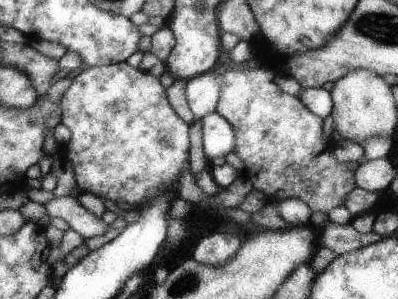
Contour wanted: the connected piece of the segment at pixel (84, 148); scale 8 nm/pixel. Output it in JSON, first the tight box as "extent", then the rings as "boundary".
{"extent":[58,62,189,207],"boundary":[[[126,62],[87,68],[73,79],[60,105],[63,107],[63,124],[71,131],[71,141],[58,152],[73,164],[80,191],[140,207],[159,195],[159,190],[164,187],[179,184],[175,180],[189,162],[189,126],[169,106],[159,77]]]}

